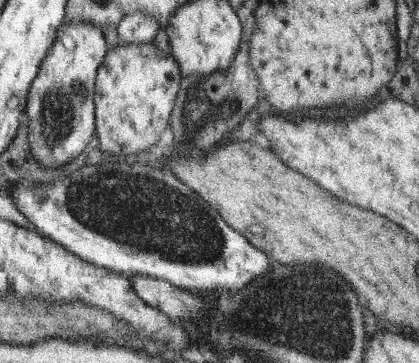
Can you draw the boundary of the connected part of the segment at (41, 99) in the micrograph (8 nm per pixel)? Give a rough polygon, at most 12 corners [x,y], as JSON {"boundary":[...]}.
{"boundary":[[63,22],[29,86],[28,148],[46,169],[94,134],[106,42]]}

